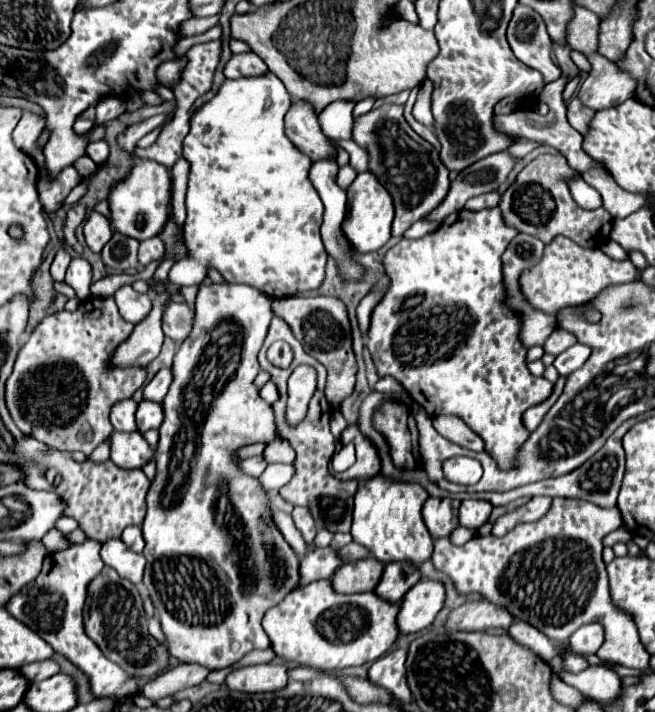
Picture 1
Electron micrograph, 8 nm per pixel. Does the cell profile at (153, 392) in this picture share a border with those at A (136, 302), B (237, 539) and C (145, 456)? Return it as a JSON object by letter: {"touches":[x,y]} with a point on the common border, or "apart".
{"A":"apart","B":{"touches":[170,384]},"C":"apart"}

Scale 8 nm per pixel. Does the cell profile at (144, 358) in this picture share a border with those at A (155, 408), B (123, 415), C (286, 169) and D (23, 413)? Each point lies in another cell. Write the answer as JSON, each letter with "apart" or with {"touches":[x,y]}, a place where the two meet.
{"A":"apart","B":"apart","C":{"touches":[174,283]},"D":{"touches":[117,347]}}

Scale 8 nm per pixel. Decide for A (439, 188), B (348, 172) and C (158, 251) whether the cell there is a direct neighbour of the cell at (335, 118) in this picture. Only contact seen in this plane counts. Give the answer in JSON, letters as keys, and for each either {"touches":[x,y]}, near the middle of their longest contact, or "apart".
{"A":{"touches":[351,129]},"B":"apart","C":"apart"}

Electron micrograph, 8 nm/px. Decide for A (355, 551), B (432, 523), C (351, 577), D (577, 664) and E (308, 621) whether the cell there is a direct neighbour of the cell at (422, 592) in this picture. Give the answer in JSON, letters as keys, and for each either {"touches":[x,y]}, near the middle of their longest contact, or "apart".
{"A":"apart","B":"apart","C":"apart","D":"apart","E":{"touches":[396,619]}}

